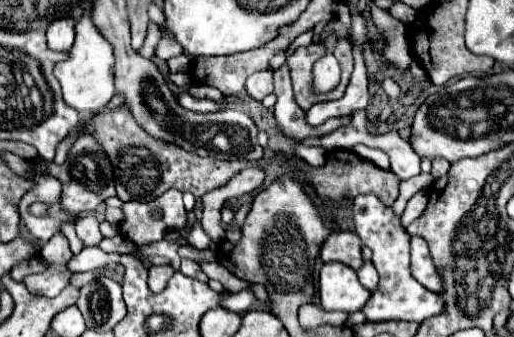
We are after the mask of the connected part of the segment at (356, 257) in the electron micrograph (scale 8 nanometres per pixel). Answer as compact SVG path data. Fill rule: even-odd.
M338 231L332 233L320 249L320 259L324 263L328 261L340 261L352 269L360 269L362 263L362 253L360 253L360 237L356 233L348 231Z

